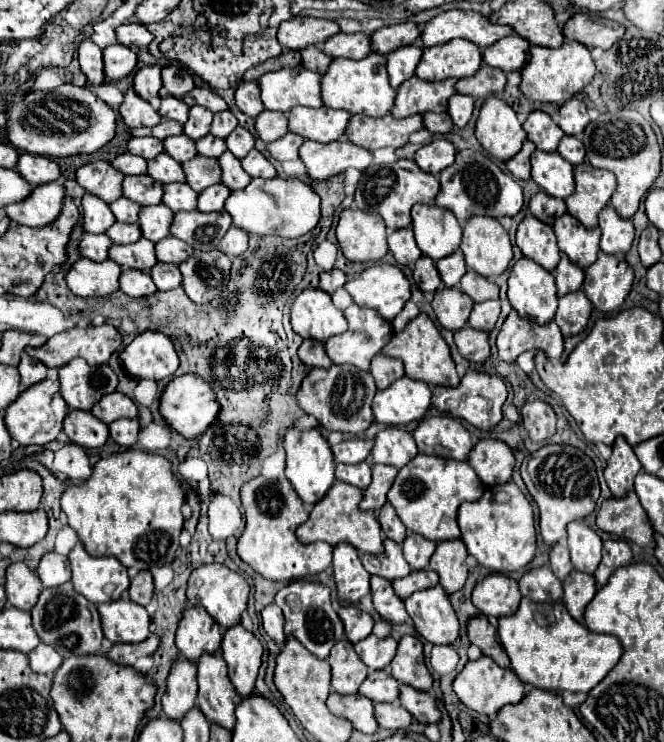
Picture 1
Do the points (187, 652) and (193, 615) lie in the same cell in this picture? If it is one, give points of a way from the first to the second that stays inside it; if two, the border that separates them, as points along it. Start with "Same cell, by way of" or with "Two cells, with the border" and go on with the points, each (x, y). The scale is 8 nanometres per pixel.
Same cell, by way of (186, 645)

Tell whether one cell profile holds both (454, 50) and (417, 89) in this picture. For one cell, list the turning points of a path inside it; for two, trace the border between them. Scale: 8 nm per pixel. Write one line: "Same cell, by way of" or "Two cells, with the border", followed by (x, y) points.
Two cells, with the border (415, 75), (418, 76), (418, 78), (421, 78), (422, 80), (429, 81), (440, 81), (445, 80), (446, 78), (457, 79)

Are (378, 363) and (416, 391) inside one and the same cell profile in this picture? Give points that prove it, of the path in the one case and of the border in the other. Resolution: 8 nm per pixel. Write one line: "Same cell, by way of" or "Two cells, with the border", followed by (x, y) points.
Two cells, with the border (377, 390), (385, 390), (390, 384), (393, 384), (405, 375)

